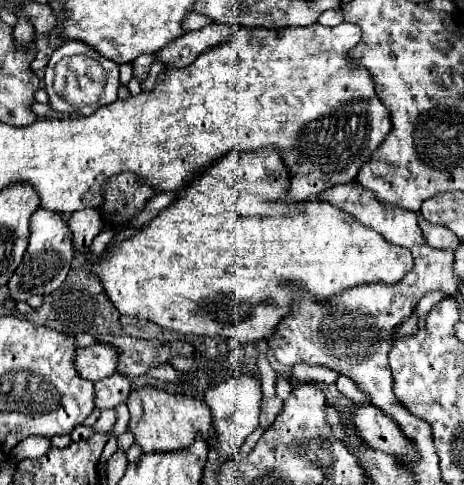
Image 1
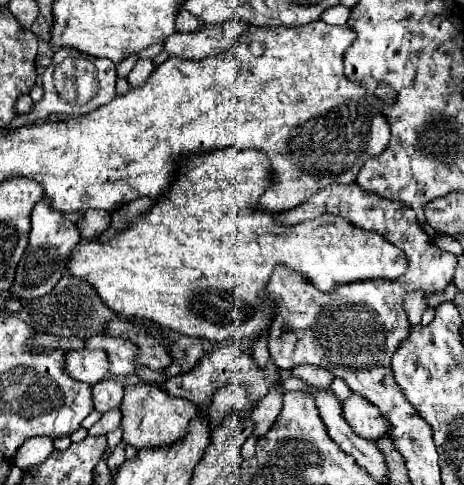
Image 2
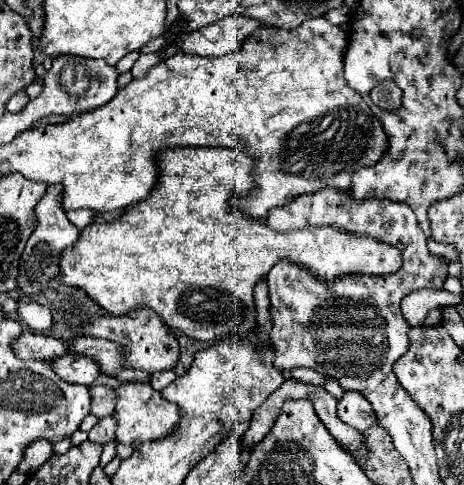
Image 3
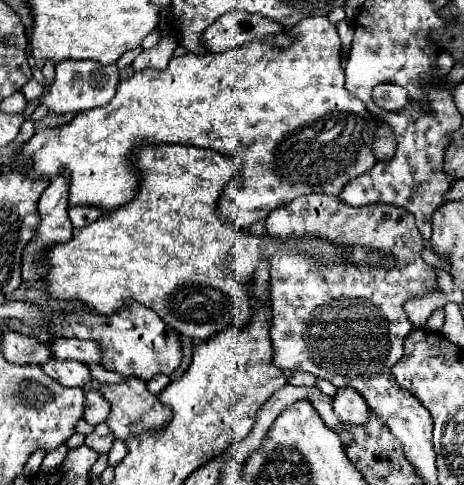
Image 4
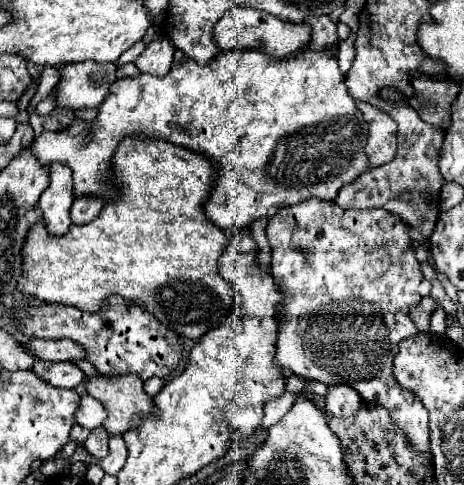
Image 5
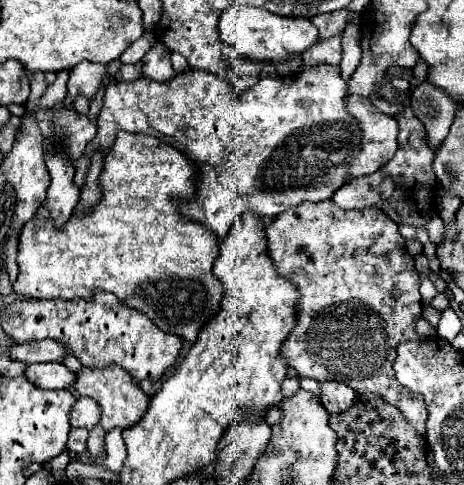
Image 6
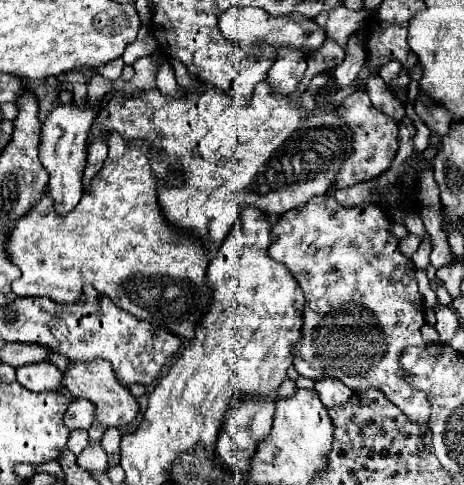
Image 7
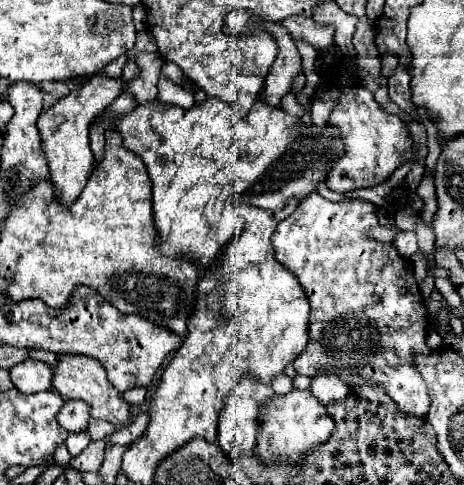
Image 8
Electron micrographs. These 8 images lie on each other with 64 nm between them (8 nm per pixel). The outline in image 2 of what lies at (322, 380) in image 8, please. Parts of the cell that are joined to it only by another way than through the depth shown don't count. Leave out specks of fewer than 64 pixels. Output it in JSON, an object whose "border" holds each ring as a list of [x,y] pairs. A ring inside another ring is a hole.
{"border":[[[352,394],[348,400],[344,400],[342,410],[344,420],[354,428],[358,436],[364,436],[372,442],[390,436],[392,428],[388,428],[388,420],[384,420],[380,410],[374,404],[368,404],[368,400],[364,400],[360,394]]]}

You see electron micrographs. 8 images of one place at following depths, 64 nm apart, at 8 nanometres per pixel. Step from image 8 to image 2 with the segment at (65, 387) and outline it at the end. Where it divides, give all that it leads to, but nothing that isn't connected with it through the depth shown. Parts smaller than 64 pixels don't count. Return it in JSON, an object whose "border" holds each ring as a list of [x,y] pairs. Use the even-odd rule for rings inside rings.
{"border":[[[156,384],[126,386],[120,410],[122,410],[122,438],[130,446],[136,446],[138,450],[170,446],[170,444],[184,440],[192,418],[200,418],[200,410],[196,404],[192,404],[184,398],[168,396]]]}

